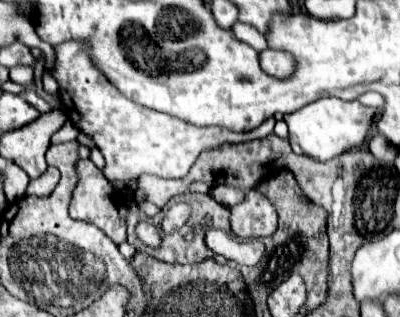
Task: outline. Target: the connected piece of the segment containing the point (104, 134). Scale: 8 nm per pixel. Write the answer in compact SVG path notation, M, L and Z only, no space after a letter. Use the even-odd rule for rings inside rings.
M79 42L61 44L55 48L57 60L53 76L59 82L59 96L67 118L87 136L91 136L105 156L105 178L127 182L141 174L155 174L159 178L185 178L201 150L221 146L223 142L249 142L265 138L273 132L275 118L265 120L259 128L249 132L229 132L225 128L199 128L169 114L155 112L127 100L89 60Z

